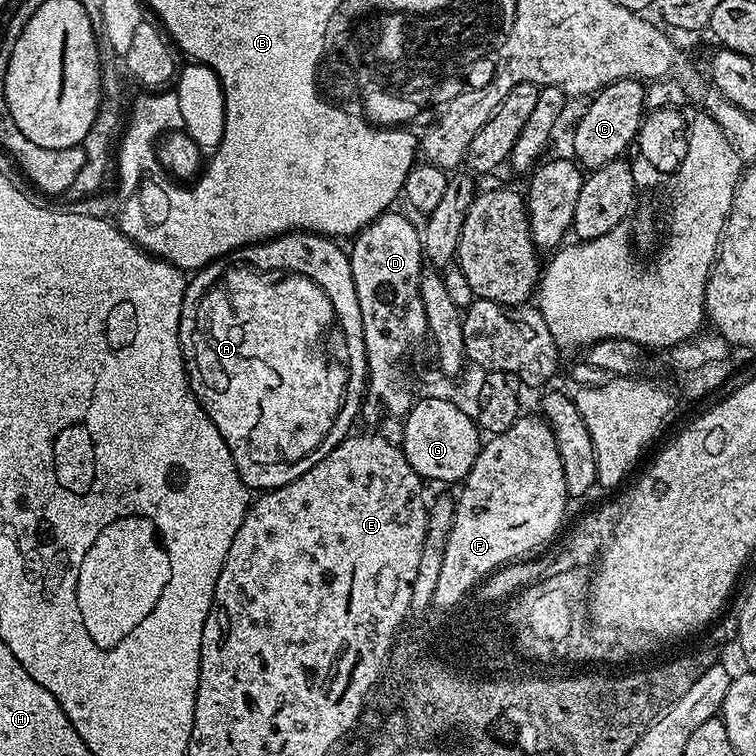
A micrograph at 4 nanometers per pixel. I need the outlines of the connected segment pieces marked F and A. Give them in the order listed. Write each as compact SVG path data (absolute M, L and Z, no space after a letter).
M536 414L521 415L504 433L485 439L461 488L464 489L460 497L454 500L456 513L444 547L442 574L438 574L438 586L432 595L431 607L440 612L462 603L464 595L467 592L469 595L488 573L535 553L540 544L549 543L561 531L560 523L570 503L566 474L562 474L562 458L558 454L554 434L548 423Z
M288 232L275 240L265 240L247 248L237 248L222 262L208 265L191 277L184 290L184 305L180 315L180 349L184 352L184 368L188 371L188 381L192 393L206 410L206 414L218 426L218 434L226 442L236 463L242 482L252 490L271 490L294 482L306 470L310 470L330 450L334 450L353 431L352 423L362 408L366 391L368 358L364 355L364 335L362 334L362 314L358 310L358 294L354 290L354 278L348 261L349 253L339 248L335 239L315 232Z

